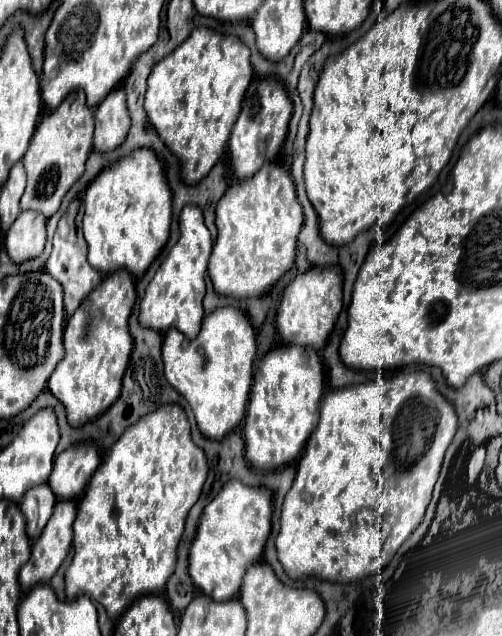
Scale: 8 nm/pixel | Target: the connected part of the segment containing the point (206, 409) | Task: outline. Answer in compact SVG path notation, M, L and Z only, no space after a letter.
M220 308L206 314L200 334L192 342L176 328L170 328L164 334L164 376L188 400L198 428L206 438L222 440L244 420L252 384L254 354L254 328L246 314L238 308Z

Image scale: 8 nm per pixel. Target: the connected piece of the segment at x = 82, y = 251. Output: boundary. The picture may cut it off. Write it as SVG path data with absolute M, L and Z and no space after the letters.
M76 198L70 202L66 214L60 218L58 222L58 230L56 230L56 236L52 240L54 248L52 248L52 254L46 262L46 272L56 278L62 288L64 288L64 306L66 306L66 314L72 316L72 312L82 304L82 300L88 296L88 292L92 292L92 288L96 288L102 280L100 272L94 270L88 260L86 260L86 244L84 244L84 238L82 238L82 214L84 214L84 208L82 208L82 200Z

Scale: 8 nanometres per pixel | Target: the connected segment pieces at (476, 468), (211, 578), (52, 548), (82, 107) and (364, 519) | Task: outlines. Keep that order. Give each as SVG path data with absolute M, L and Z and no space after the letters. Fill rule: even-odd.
M478 446L472 454L470 454L470 460L468 460L468 466L466 466L466 474L468 474L468 484L474 484L478 480L478 474L484 466L484 458L486 458L486 450L484 446Z
M240 480L224 484L220 494L202 510L196 538L190 546L188 572L192 582L212 600L228 600L238 594L246 568L264 554L272 526L272 490L246 486Z
M58 500L56 512L44 528L44 536L34 542L30 562L20 570L20 586L30 590L40 582L50 582L60 564L64 562L72 544L72 522L76 518L74 500Z
M82 90L70 92L54 112L42 118L30 140L28 152L22 158L28 176L26 190L20 200L22 210L40 210L48 218L56 214L64 194L84 174L84 162L92 150L92 134L94 112L86 106Z
M401 372L390 379L379 377L371 382L328 392L320 404L318 426L314 428L314 432L310 434L310 438L306 442L304 454L298 462L296 480L284 500L284 506L282 506L282 520L280 520L280 534L276 538L276 548L278 548L278 560L284 566L284 570L288 572L288 576L298 578L298 576L306 576L306 574L318 574L318 576L322 576L326 580L334 580L334 582L352 582L352 580L358 580L358 578L378 572L396 554L396 550L404 544L404 540L418 528L420 520L424 518L426 506L432 496L432 488L440 474L444 454L446 454L454 434L456 434L454 406L436 390L430 374L426 374L426 372ZM362 524L374 524L374 526L378 526L378 532L372 532L370 540L358 540L356 530Z

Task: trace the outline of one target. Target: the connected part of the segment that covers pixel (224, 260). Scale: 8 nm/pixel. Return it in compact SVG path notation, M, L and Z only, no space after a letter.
M264 162L264 166L248 180L236 182L228 186L224 196L216 206L216 228L218 236L212 246L208 274L218 294L246 298L246 296L262 296L272 284L276 284L292 266L296 258L296 238L302 228L302 206L296 198L296 188L288 170L284 170L276 162Z

